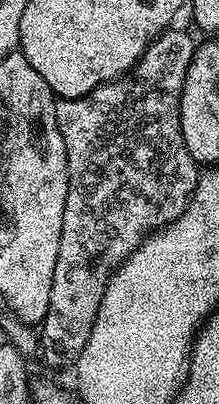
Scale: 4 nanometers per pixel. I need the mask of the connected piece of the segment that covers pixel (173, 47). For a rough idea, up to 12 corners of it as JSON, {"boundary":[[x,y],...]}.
{"boundary":[[196,38],[58,98],[64,216],[41,353],[73,363],[114,271],[186,211]]}

